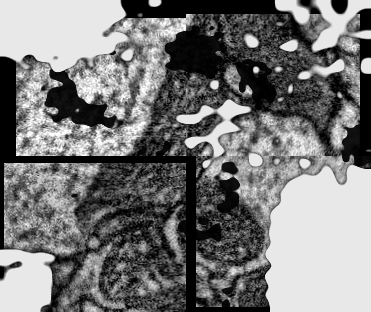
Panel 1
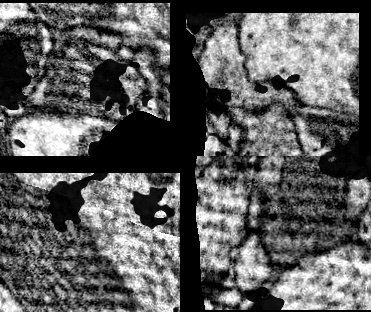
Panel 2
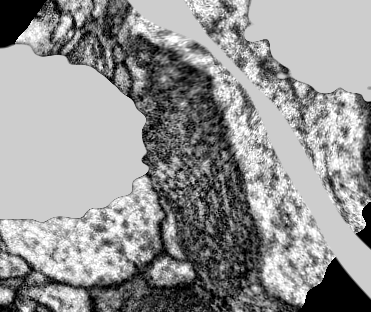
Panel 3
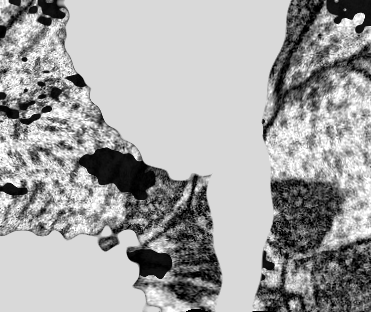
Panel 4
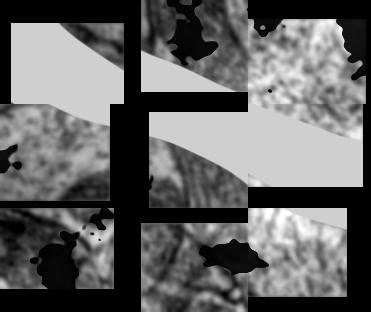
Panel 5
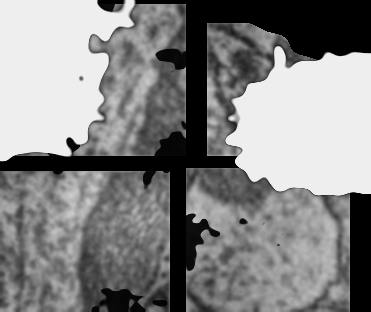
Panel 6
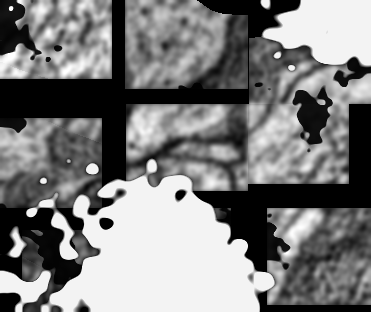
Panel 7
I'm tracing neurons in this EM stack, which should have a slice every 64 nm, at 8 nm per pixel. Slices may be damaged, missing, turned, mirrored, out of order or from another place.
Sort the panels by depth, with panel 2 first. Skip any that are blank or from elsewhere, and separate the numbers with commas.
2, 1, 3, 6, 5, 7, 4

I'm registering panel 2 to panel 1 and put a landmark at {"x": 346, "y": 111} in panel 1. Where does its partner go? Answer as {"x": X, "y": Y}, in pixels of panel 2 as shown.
{"x": 245, "y": 260}

